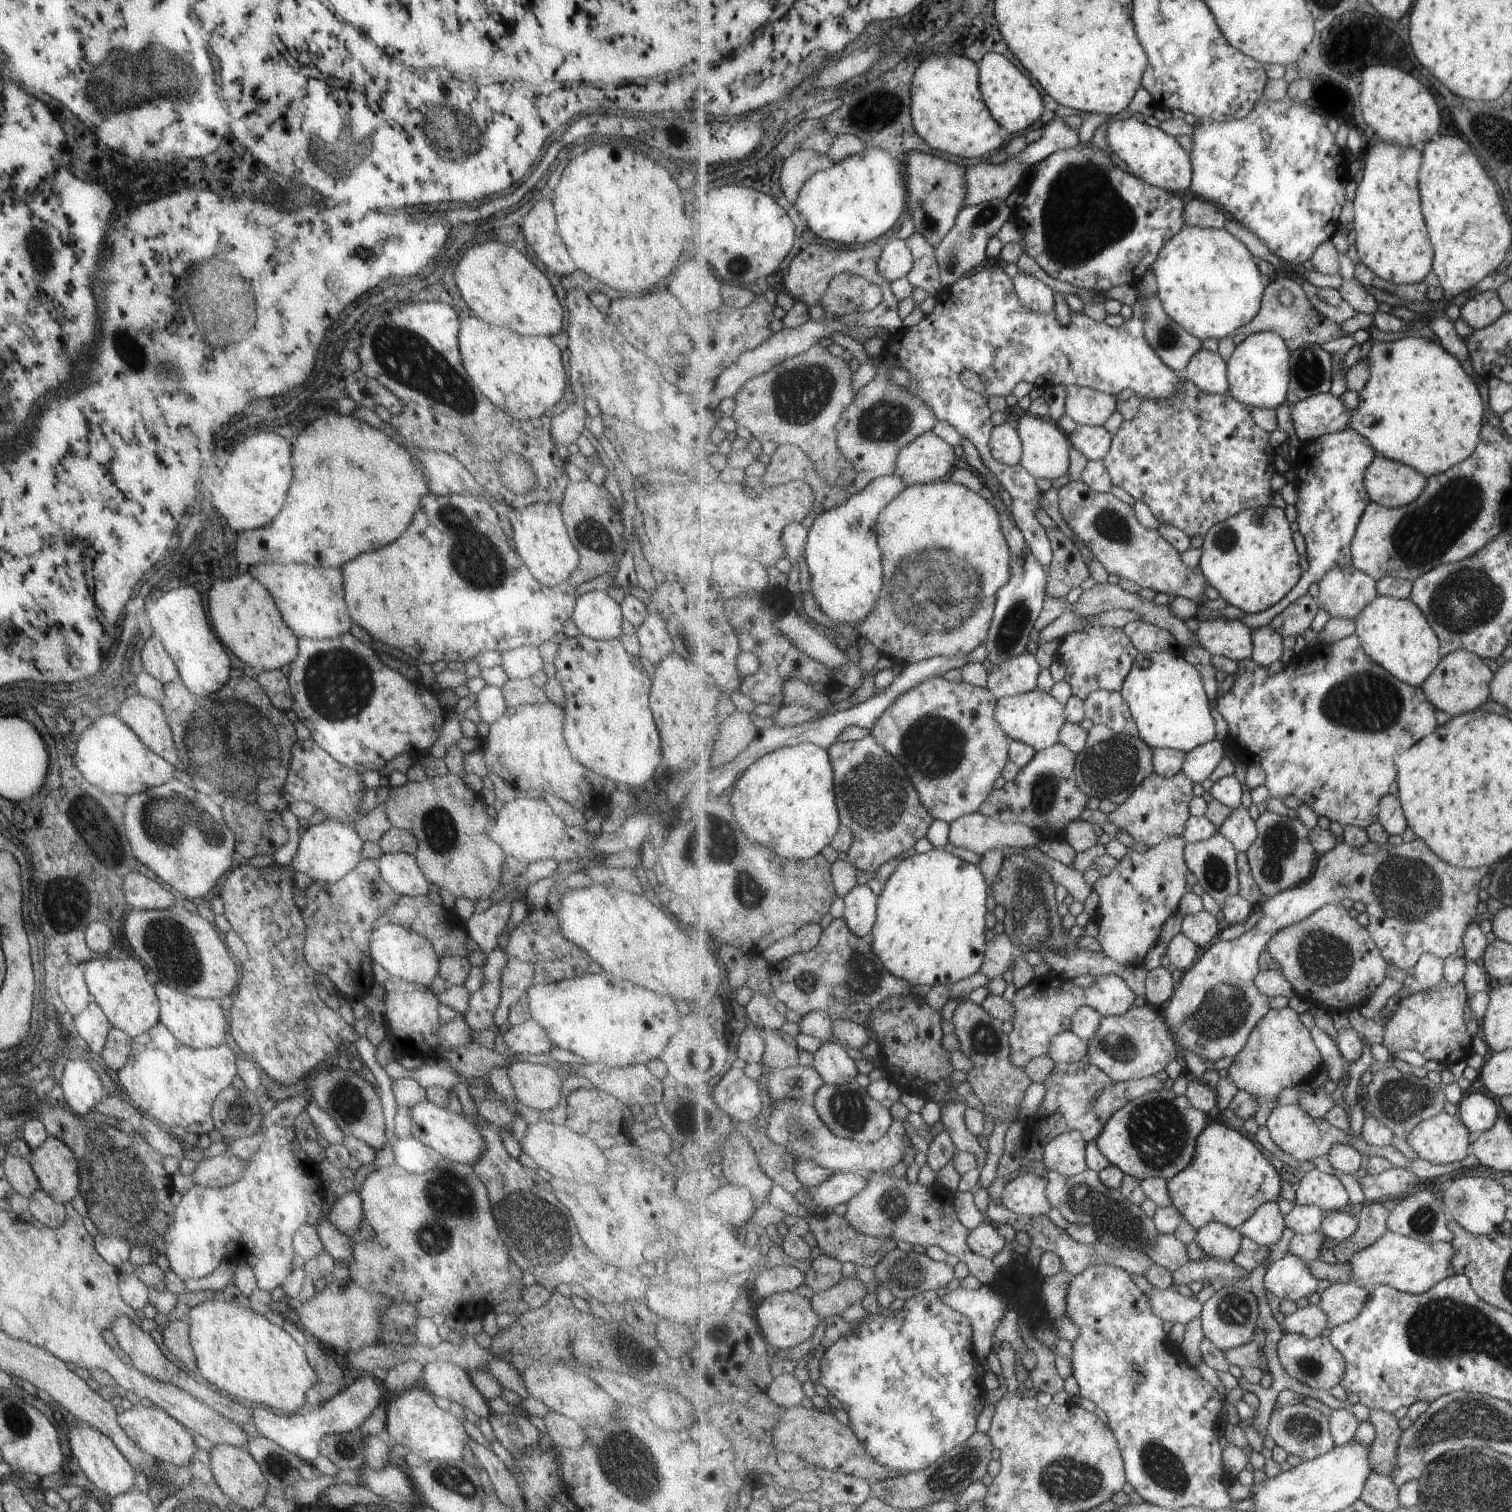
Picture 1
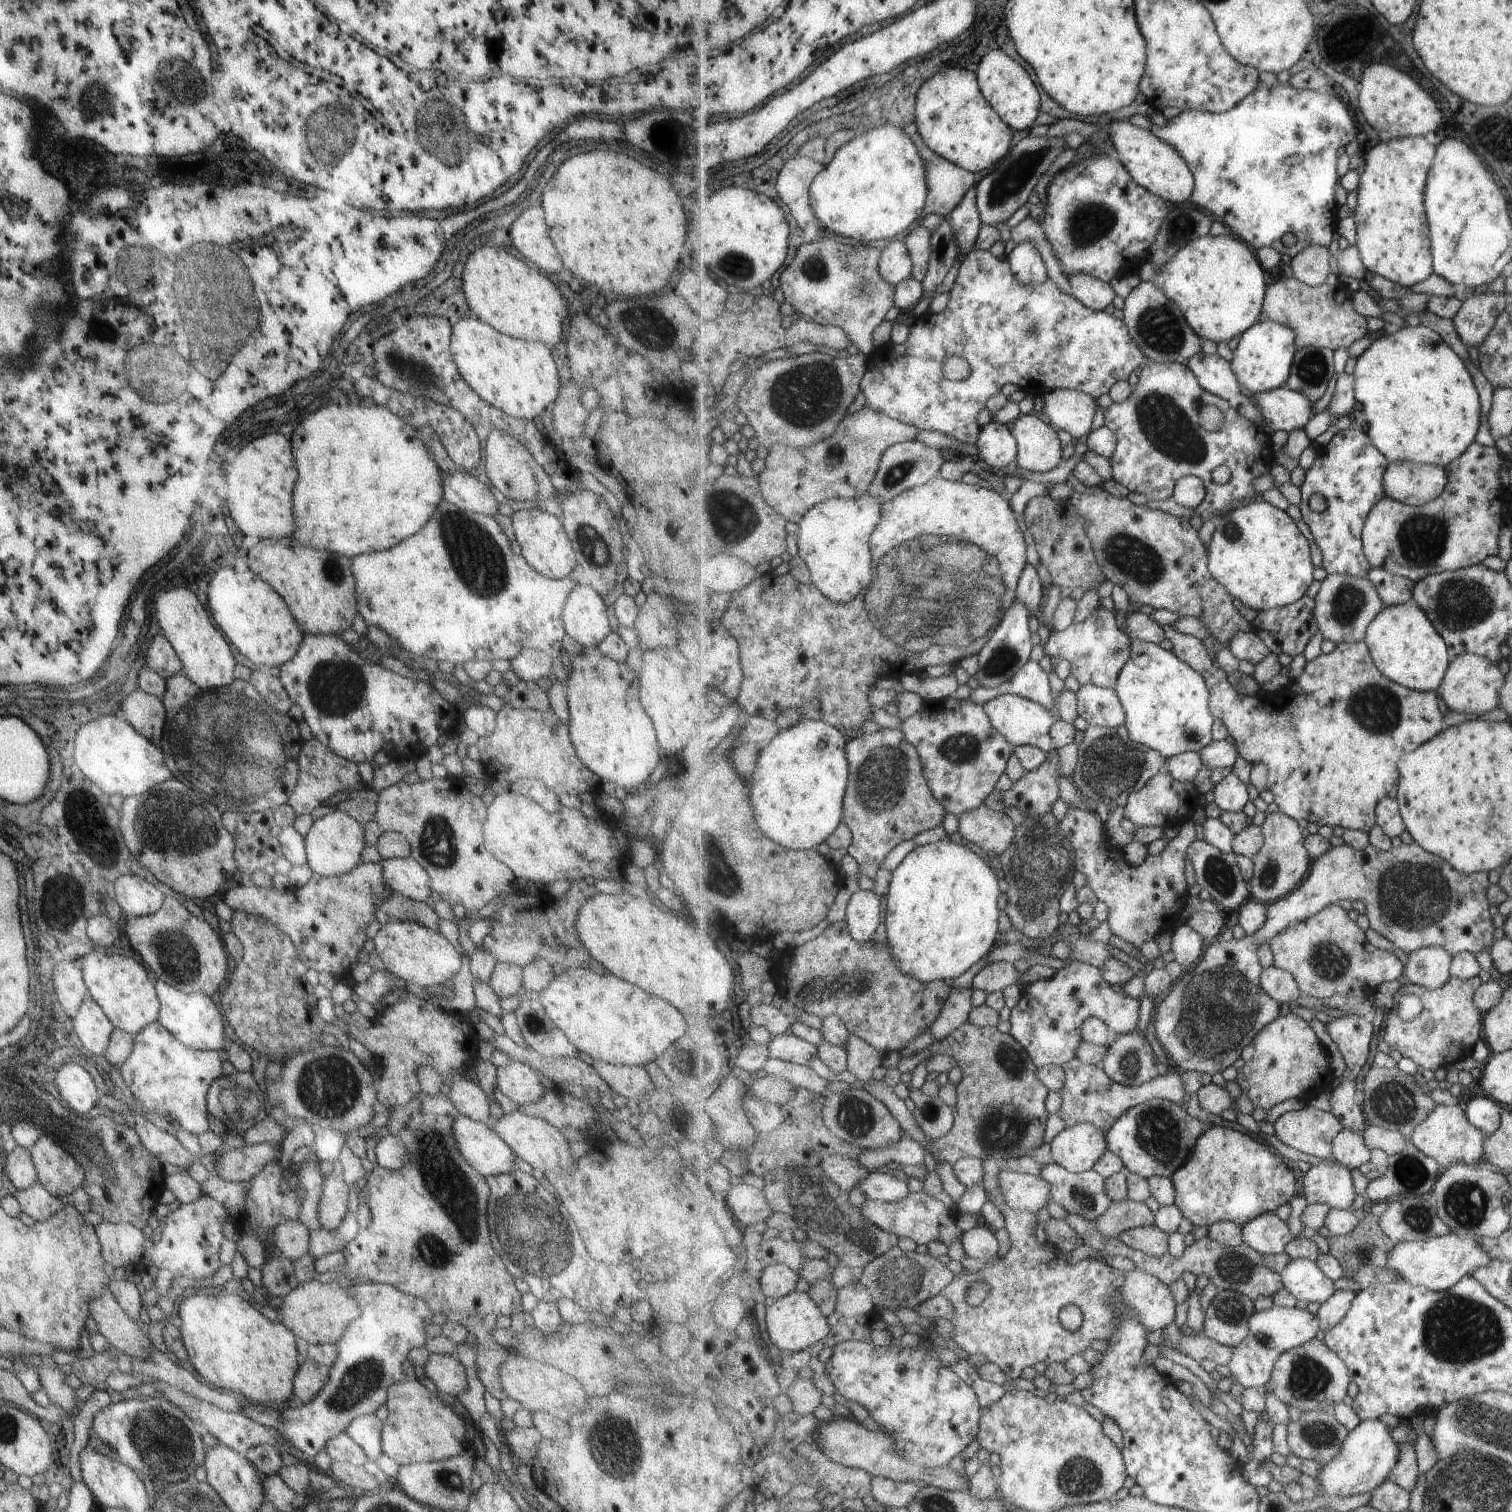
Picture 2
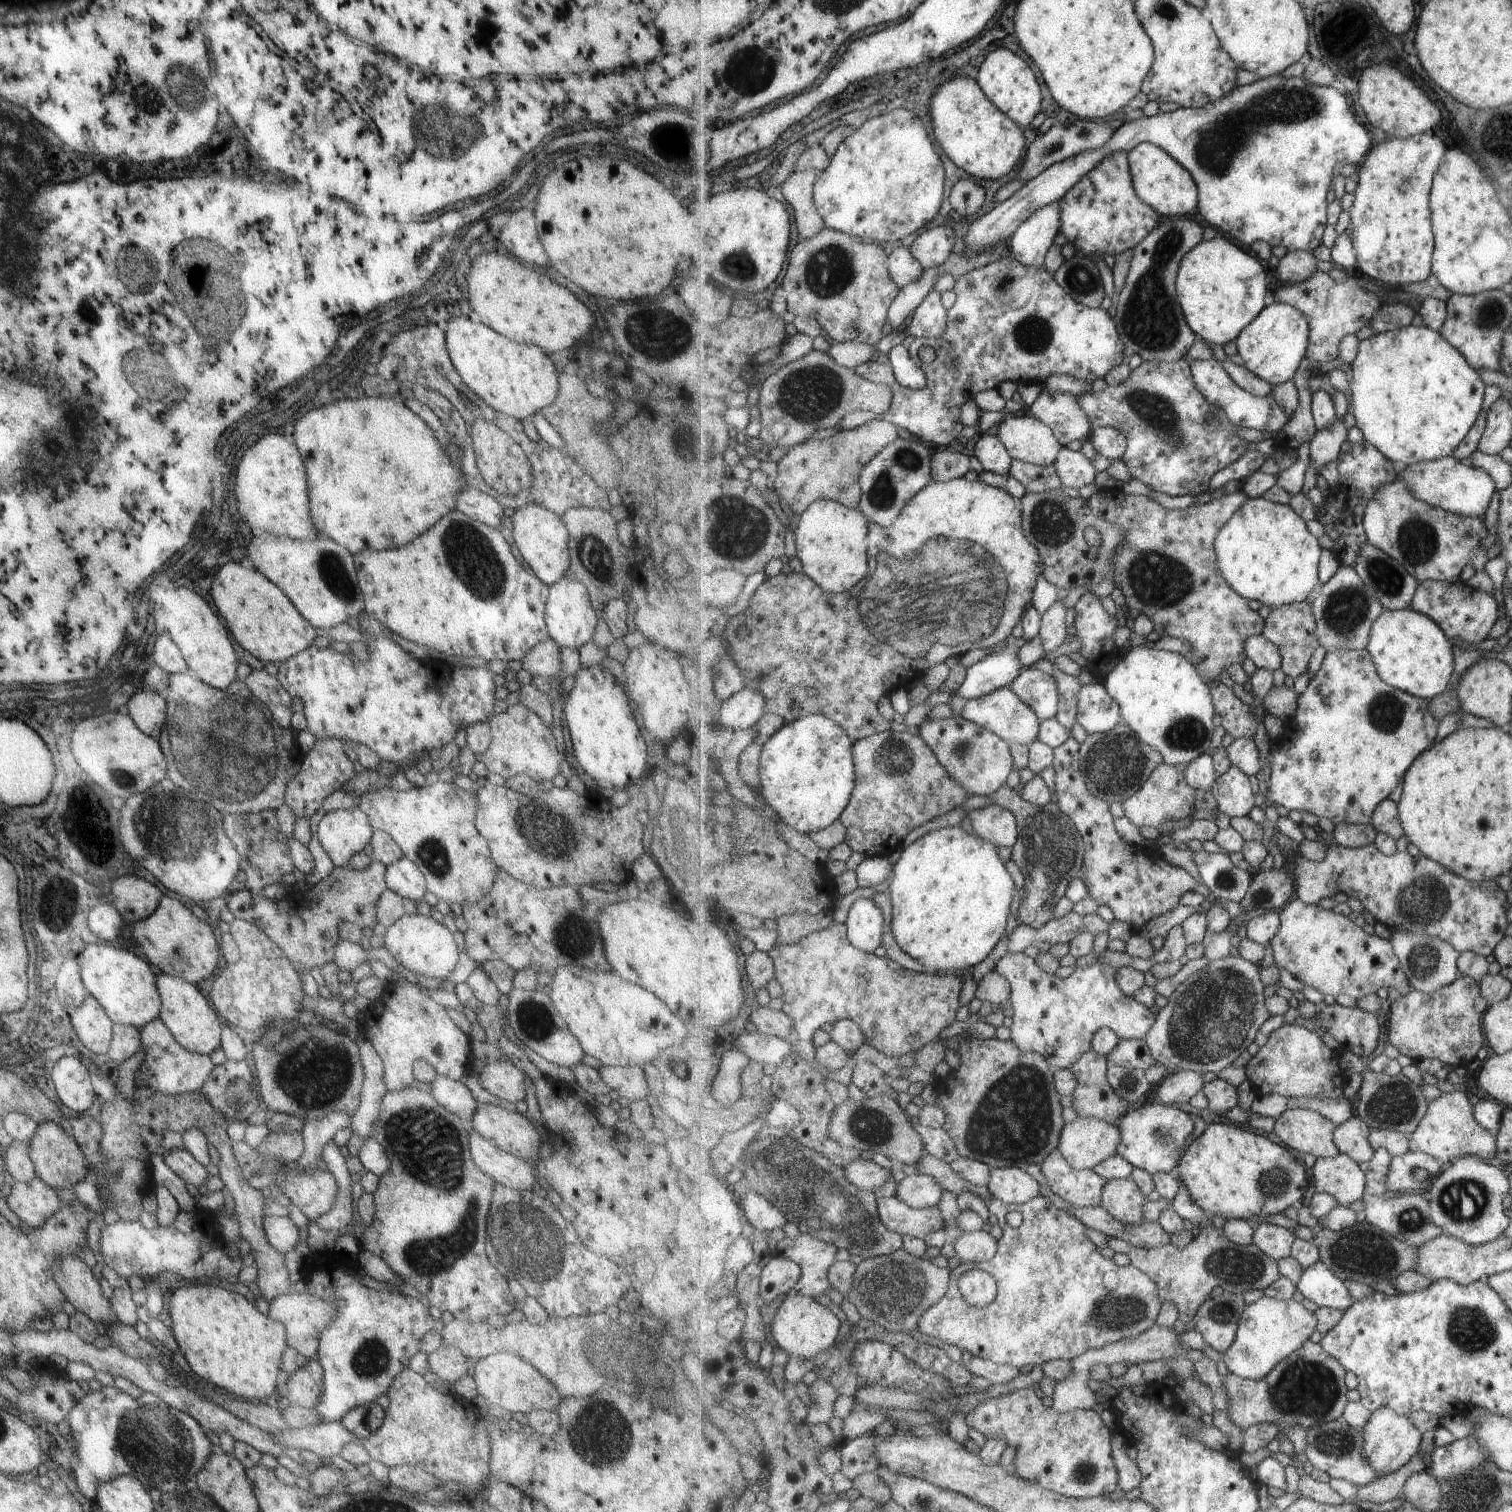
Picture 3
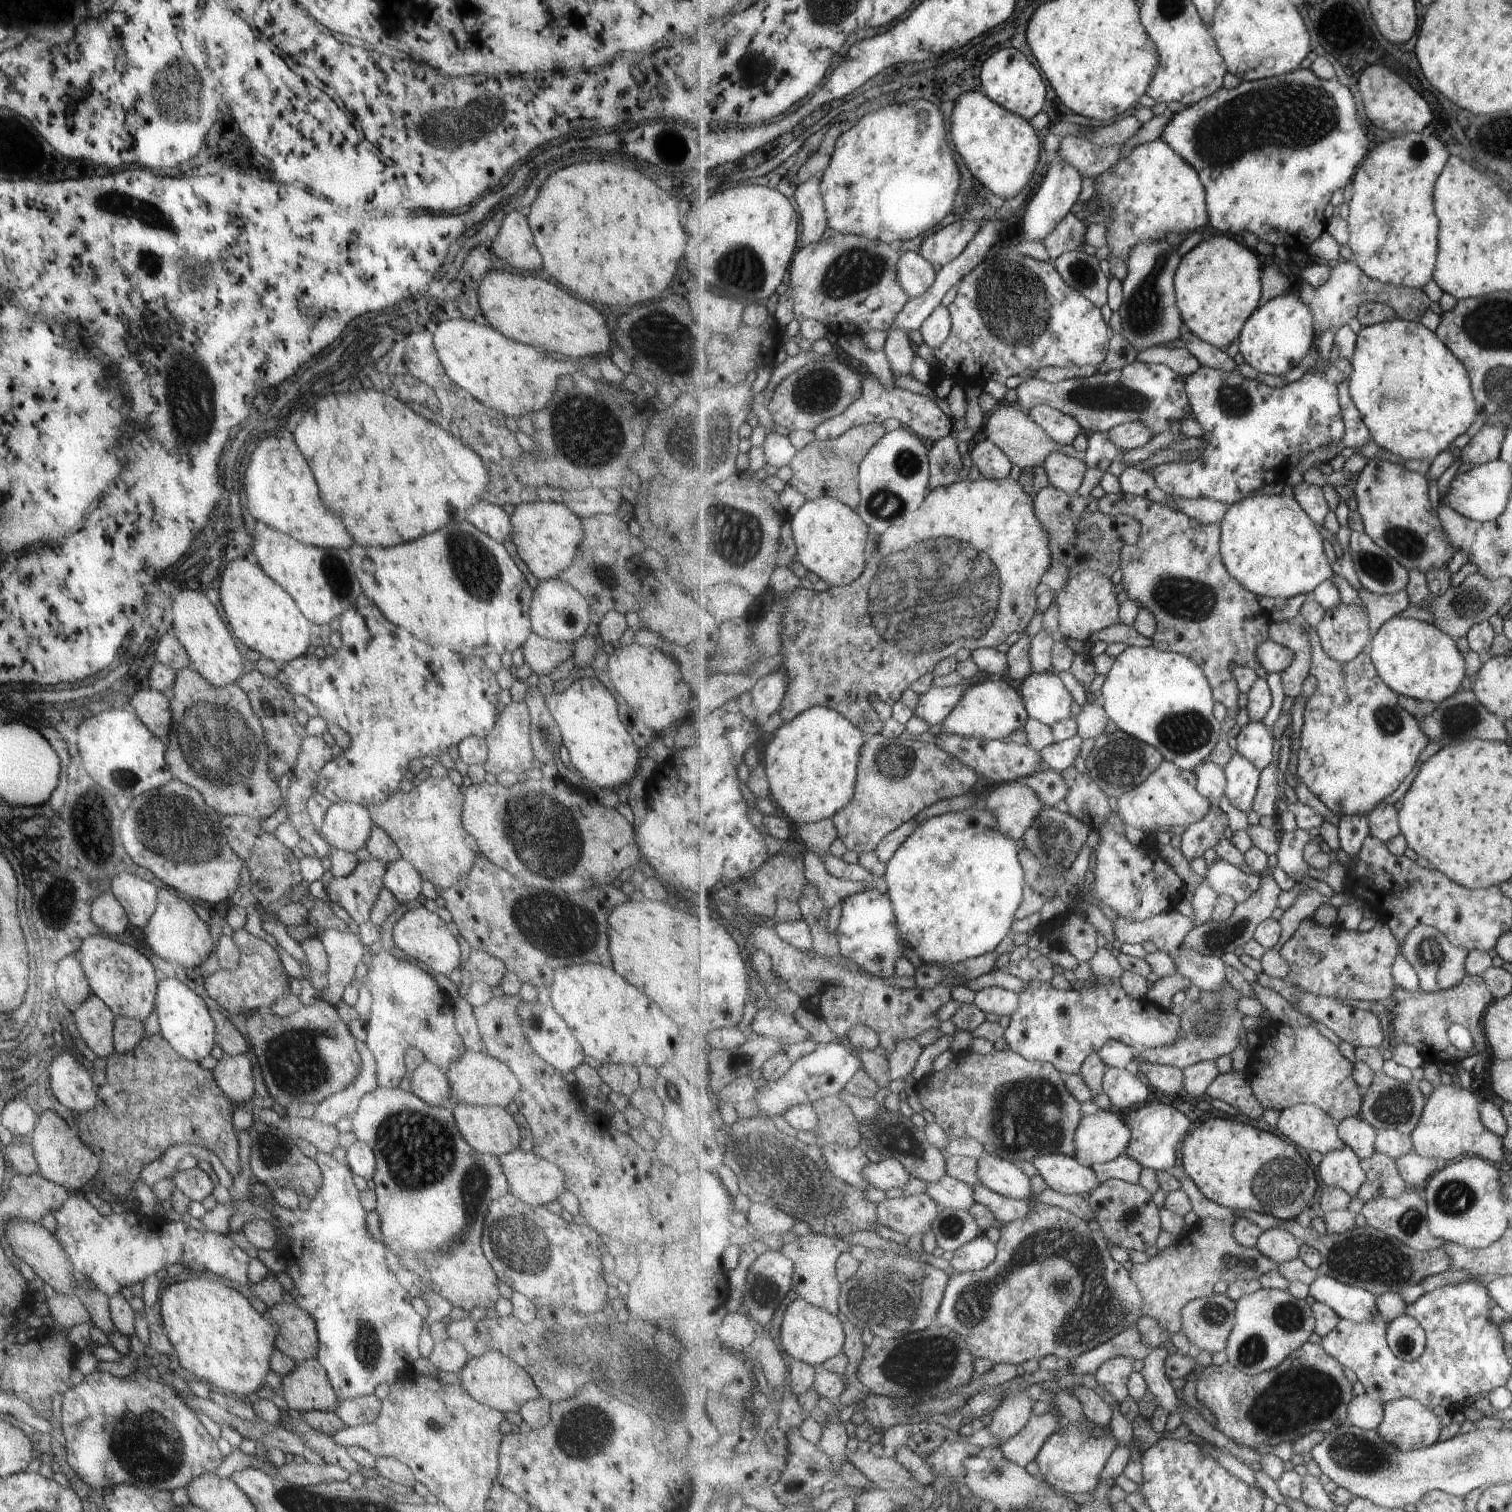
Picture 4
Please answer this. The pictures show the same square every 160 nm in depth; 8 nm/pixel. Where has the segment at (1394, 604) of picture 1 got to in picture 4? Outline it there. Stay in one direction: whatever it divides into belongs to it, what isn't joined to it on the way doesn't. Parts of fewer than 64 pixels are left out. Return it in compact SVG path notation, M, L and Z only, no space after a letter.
M1395 615L1380 626L1368 651L1381 678L1398 695L1442 703L1459 692L1466 677L1467 664L1455 641L1437 624Z

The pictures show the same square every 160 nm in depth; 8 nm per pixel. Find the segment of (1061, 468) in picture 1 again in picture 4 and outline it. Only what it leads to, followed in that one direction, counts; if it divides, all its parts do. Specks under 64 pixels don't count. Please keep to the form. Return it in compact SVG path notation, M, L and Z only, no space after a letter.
M1001 403L999 410L989 414L988 421L982 427L987 438L999 446L1011 459L1011 462L1021 469L1044 466L1048 457L1057 451L1068 456L1075 455L1076 458L1084 461L1085 451L1077 452L1072 445L1061 446L1055 442L1053 437L1042 426L1039 426L1029 413L1021 410L1018 404Z

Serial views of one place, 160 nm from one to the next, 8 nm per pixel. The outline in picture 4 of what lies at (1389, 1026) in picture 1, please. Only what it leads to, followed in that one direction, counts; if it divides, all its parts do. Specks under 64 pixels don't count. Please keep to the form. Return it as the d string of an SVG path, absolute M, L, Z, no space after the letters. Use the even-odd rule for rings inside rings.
M1467 975L1457 986L1438 993L1425 991L1410 991L1400 986L1395 986L1393 996L1396 1004L1390 1014L1391 1038L1393 1044L1416 1046L1423 1058L1428 1063L1467 1064L1476 1054L1489 1049L1486 1032L1484 1029L1483 1012L1493 1002L1494 996L1483 977ZM1453 1024L1461 1024L1473 1036L1473 1046L1469 1052L1459 1050L1449 1041L1449 1028Z

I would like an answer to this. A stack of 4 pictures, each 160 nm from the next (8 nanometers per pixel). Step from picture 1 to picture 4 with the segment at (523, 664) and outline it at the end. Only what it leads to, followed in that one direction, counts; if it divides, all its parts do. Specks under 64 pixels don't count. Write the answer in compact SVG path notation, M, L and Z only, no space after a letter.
M529 633L521 645L522 658L530 668L530 672L539 675L548 675L556 666L559 666L572 654L573 644L553 642L544 639L535 633Z

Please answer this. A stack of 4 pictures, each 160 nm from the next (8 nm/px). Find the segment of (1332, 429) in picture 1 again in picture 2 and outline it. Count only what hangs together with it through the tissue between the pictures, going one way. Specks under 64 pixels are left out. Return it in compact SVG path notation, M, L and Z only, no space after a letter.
M1290 384L1272 391L1253 393L1257 397L1262 416L1266 418L1265 429L1270 435L1270 430L1285 430L1290 433L1292 430L1305 428L1315 412L1314 402L1300 390L1290 388Z

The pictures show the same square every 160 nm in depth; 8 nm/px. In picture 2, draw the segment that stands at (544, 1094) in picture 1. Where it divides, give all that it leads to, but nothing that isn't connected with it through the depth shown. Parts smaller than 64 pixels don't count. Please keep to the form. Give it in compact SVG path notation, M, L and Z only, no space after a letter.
M515 1061L496 1068L494 1092L499 1091L518 1106L531 1106L543 1098L546 1081L530 1066Z

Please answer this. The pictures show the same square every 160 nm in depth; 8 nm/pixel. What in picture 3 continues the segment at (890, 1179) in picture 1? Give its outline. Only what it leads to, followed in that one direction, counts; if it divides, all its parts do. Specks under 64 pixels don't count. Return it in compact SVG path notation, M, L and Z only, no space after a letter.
M881 1197L877 1201L878 1213L885 1226L893 1232L898 1232L905 1236L909 1234L915 1238L924 1239L931 1233L936 1233L938 1230L946 1226L942 1210L938 1206L928 1206L922 1209L916 1209L900 1201L897 1197Z

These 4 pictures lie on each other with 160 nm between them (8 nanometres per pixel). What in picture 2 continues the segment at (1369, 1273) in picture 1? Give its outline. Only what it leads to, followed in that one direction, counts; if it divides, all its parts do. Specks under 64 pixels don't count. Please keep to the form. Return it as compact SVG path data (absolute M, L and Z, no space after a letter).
M1457 1234L1433 1237L1426 1241L1403 1241L1388 1252L1386 1269L1394 1271L1413 1286L1423 1285L1434 1291L1446 1291L1462 1278L1471 1277L1479 1267L1487 1266L1492 1256L1480 1247L1471 1236L1462 1238Z

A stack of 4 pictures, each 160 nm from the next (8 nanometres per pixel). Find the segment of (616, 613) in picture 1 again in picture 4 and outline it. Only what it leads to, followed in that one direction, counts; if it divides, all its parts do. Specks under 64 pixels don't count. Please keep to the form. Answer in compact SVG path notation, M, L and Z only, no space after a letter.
M557 577L538 581L527 609L527 616L531 633L553 642L572 644L585 634L590 620L588 602L585 602L585 597Z

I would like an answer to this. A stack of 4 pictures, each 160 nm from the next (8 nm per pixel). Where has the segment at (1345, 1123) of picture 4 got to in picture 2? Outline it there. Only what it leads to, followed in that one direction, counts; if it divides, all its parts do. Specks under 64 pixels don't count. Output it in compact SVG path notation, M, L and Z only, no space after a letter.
M1344 1129L1333 1141L1333 1158L1349 1170L1359 1169L1372 1159L1372 1150L1366 1145L1362 1134Z

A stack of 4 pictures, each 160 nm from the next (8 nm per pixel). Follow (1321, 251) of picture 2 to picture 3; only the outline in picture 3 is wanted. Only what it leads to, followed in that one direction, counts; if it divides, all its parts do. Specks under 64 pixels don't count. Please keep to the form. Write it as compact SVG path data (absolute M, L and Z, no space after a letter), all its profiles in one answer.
M1289 251L1280 259L1277 278L1283 285L1308 281L1318 270L1319 260L1309 251Z

